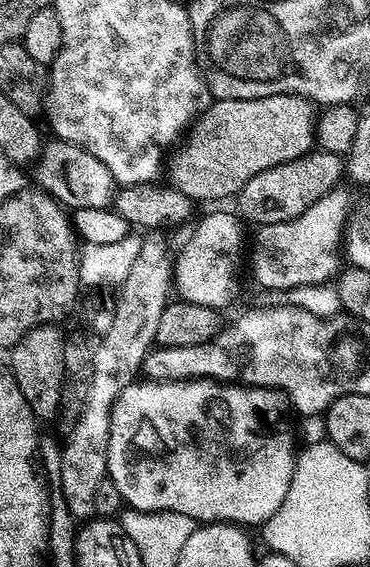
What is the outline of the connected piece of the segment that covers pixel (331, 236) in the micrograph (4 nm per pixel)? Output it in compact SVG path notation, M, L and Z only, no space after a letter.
M333 189L318 197L315 205L311 205L311 209L307 209L297 219L260 224L254 230L257 232L251 235L251 250L247 255L248 262L253 262L254 281L259 286L278 293L328 282L339 271L337 255L339 259L346 218L345 199L337 189Z

